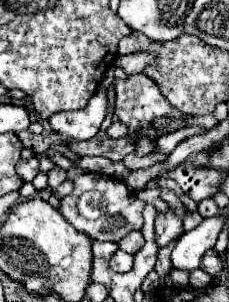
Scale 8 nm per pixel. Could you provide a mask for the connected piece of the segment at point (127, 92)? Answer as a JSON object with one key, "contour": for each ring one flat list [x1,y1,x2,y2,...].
{"contour":[[138,73,138,75,128,75,126,79,116,79,114,87,116,87,114,113,116,113,118,119,128,127,130,135,142,135,142,137,152,137,152,135,154,135,154,137,156,137,156,133,150,129,150,123,152,123,156,117,162,117,162,115,170,115,170,117,172,117,170,125,162,131,162,135,168,133,168,131,176,131,176,129,182,127,184,115,182,115,178,109,174,109,172,105,168,105,168,101,164,101,164,95,160,93,160,87,158,87,148,75]]}

